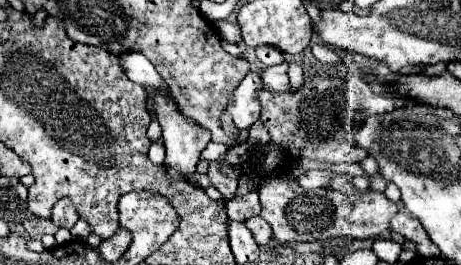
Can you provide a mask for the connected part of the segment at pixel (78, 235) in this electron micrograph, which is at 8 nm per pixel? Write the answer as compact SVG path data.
M79 219L77 223L75 223L75 227L71 229L71 235L75 237L75 239L87 239L87 235L91 233L91 225L85 221L85 219Z

